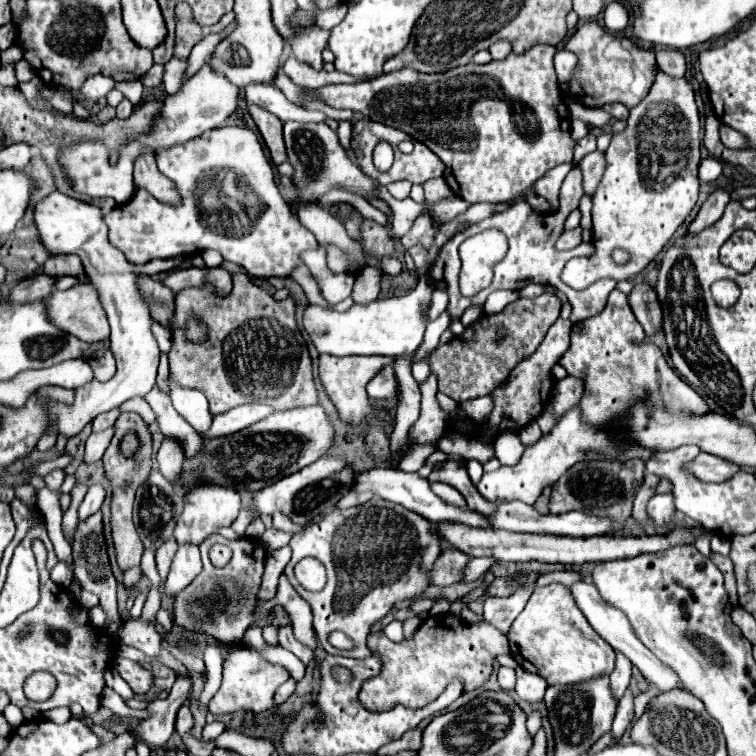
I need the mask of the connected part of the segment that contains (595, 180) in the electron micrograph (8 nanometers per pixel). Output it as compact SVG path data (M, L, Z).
M594 151L594 153L588 153L584 155L584 159L578 163L578 167L582 169L582 175L584 175L584 181L582 181L582 187L584 187L584 193L586 195L592 195L602 179L602 173L604 173L604 153L600 151Z

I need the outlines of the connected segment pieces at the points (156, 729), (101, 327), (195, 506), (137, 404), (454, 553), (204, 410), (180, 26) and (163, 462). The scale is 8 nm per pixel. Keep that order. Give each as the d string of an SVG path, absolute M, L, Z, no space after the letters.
M178 677L170 695L164 701L148 703L148 719L142 719L136 729L132 729L134 737L144 741L150 747L164 747L174 733L174 719L176 711L182 703L186 703L190 691L190 681Z
M90 283L74 285L68 291L52 291L52 295L48 295L44 305L48 311L50 323L60 327L60 331L64 331L68 335L74 335L82 341L102 341L102 339L108 339L108 335L110 335L106 311L102 309L98 291Z
M204 485L204 487L194 487L186 493L186 507L182 517L178 519L178 525L174 529L174 537L178 545L200 545L204 543L204 539L208 539L210 535L218 533L218 529L222 527L230 527L234 523L234 519L238 517L242 507L242 497L238 491L230 489L230 487L218 487L218 485Z
M136 397L124 402L120 407L122 412L137 412L147 425L156 421L156 415L146 401L141 397Z
M448 547L448 551L444 551L440 559L436 559L436 567L432 567L432 585L448 587L460 581L466 563L468 563L468 555L464 555L458 549Z
M168 377L168 387L170 387L170 397L174 403L174 409L196 429L204 431L212 423L212 415L208 413L208 401L202 391L196 389L184 389L178 387L178 383Z
M180 1L176 5L176 45L174 45L174 57L187 59L194 47L194 43L200 42L200 39L206 37L208 33L220 33L220 31L222 31L220 23L216 23L212 27L198 25L194 21L190 5Z
M164 439L156 457L158 457L160 473L170 483L176 485L176 477L180 475L182 461L184 461L184 451L180 451L180 443L176 443L176 439Z

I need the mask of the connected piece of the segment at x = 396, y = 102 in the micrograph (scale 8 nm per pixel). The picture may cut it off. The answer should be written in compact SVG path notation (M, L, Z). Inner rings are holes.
M536 45L524 51L524 55L510 53L506 59L490 61L486 65L468 63L446 73L432 75L412 69L400 69L354 85L324 85L320 89L312 89L310 95L318 97L322 103L334 109L358 111L372 121L402 129L412 139L428 145L428 149L432 149L446 165L444 179L460 199L468 203L502 203L526 191L548 169L572 161L572 121L558 91L552 63L554 53L556 47L552 45Z

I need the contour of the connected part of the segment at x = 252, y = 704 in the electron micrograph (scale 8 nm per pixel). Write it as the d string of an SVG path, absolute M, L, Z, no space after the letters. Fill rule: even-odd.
M236 643L238 647L230 653L230 657L224 661L224 673L222 673L222 685L214 699L210 701L210 713L212 715L226 715L236 711L250 711L250 713L272 713L276 709L274 703L274 691L278 685L282 685L290 675L286 667L264 663L264 657L252 649L244 647L242 643Z

